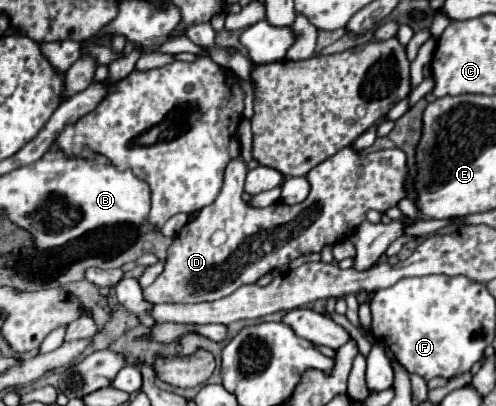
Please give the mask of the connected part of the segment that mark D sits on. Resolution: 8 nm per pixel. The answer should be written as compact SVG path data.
M347 146L347 148L343 148L341 152L337 152L335 156L327 158L325 162L321 162L319 166L315 166L315 168L307 174L307 178L309 178L309 182L311 182L311 192L309 192L309 196L307 196L307 200L305 200L303 204L287 206L287 204L281 202L281 204L267 206L267 208L251 208L251 206L247 206L247 204L241 200L241 196L243 196L243 178L245 178L245 172L247 172L247 166L243 164L243 160L235 160L235 162L229 164L229 168L227 168L227 172L225 172L225 180L223 180L221 194L217 196L217 200L215 200L213 204L209 204L207 208L203 208L191 222L187 222L187 224L183 226L183 230L177 234L177 238L173 240L173 244L169 246L167 260L165 260L165 270L157 276L157 280L155 280L151 286L147 286L147 288L143 290L145 296L147 296L147 300L151 300L153 304L163 304L163 302L167 302L167 304L199 304L199 302L213 302L213 300L219 300L219 298L229 296L231 292L235 292L235 290L237 290L239 286L243 286L243 284L255 284L255 282L257 282L261 276L265 276L267 272L287 266L291 260L295 260L295 258L301 256L301 254L321 252L325 246L333 246L333 244L337 244L337 242L349 238L349 236L353 234L353 230L365 220L365 212L367 212L367 210L373 208L373 210L377 210L377 212L385 212L385 210L397 206L397 202L399 202L401 198L405 198L405 188L403 188L403 186L405 186L407 166L405 166L405 154L403 154L399 148L379 150L379 152L373 152L373 154L357 154L357 152L353 152L353 150Z

